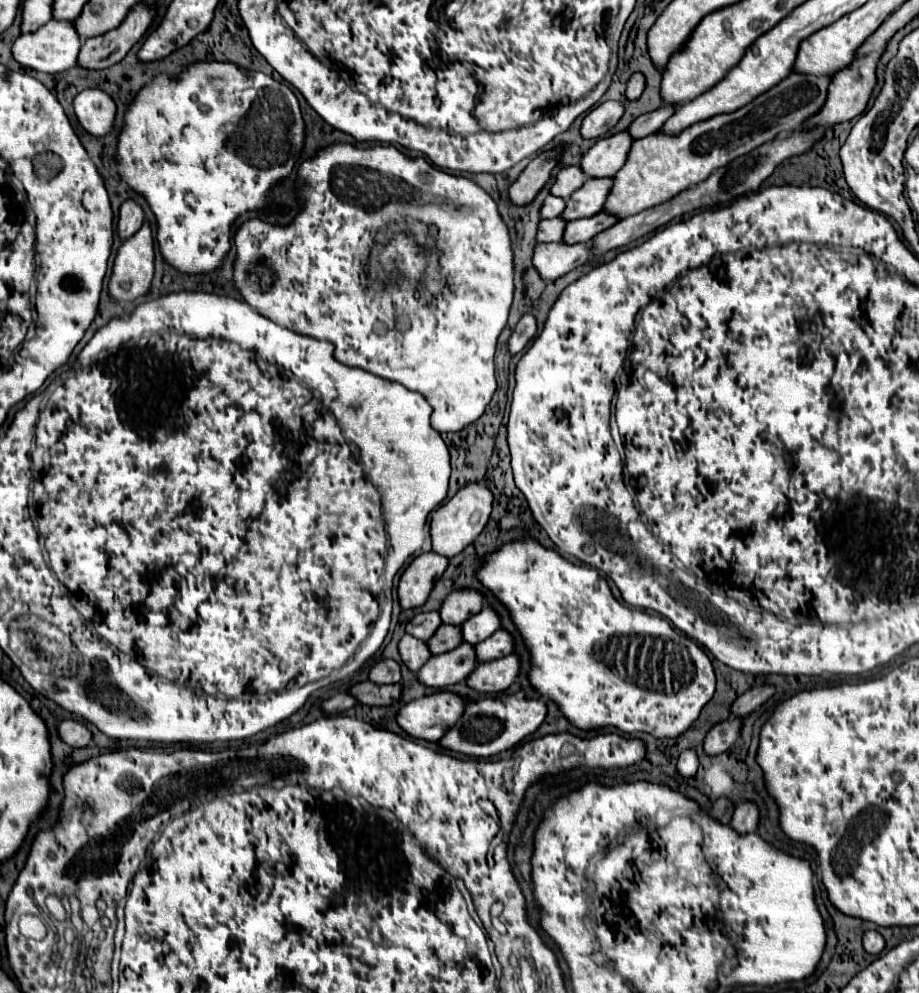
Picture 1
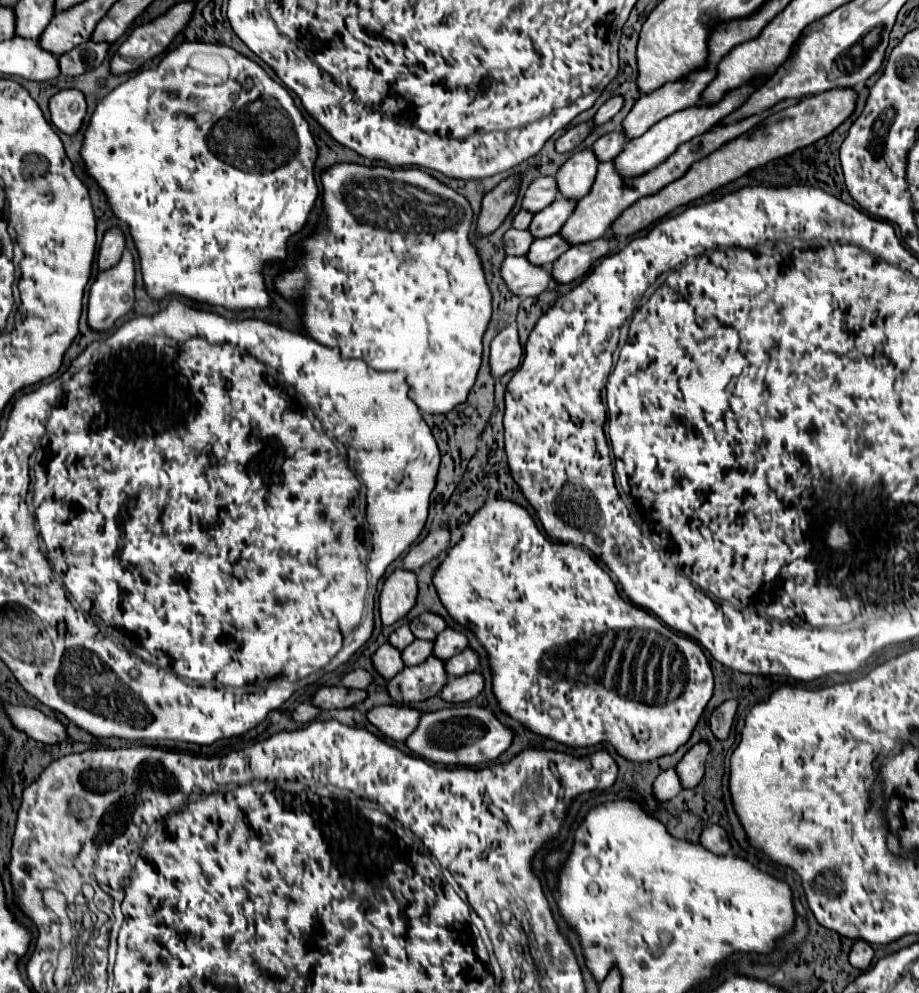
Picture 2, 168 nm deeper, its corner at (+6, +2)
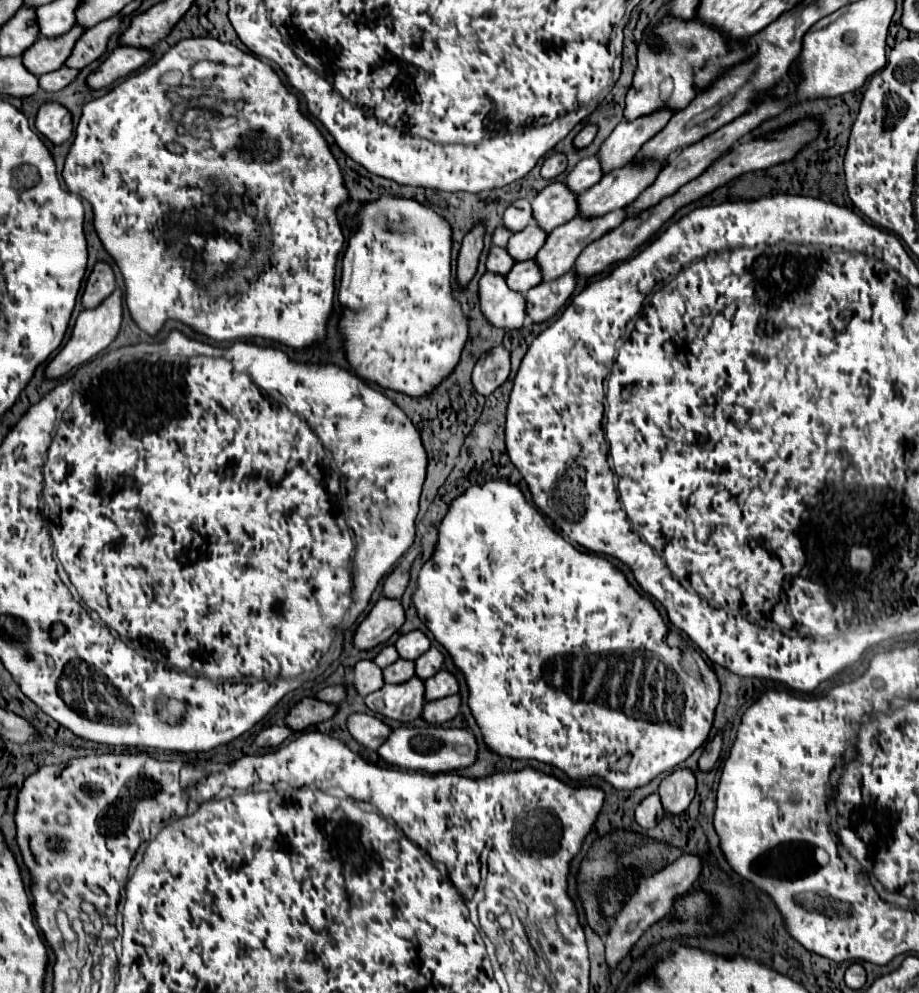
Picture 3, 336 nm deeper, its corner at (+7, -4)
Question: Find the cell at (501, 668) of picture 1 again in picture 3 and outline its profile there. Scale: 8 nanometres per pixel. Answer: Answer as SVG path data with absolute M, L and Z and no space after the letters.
M453 694L449 698L439 698L439 700L431 700L427 702L427 706L423 708L423 718L427 722L435 722L435 724L443 724L447 720L451 720L461 706L461 694Z

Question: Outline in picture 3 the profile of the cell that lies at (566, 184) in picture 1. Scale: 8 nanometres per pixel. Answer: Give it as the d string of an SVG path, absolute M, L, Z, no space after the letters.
M527 198L513 202L503 214L503 226L507 226L511 232L519 232L531 222L533 222L533 208L531 200Z

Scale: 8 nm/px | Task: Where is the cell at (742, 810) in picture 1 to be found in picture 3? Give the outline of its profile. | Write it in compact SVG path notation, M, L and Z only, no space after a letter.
M683 854L681 858L677 858L673 864L669 864L667 868L663 868L661 872L645 878L641 882L641 886L637 888L637 892L631 896L631 900L623 906L621 914L617 916L617 920L613 922L607 938L605 938L605 958L607 958L607 966L613 972L621 960L631 952L633 944L643 936L643 932L653 926L655 922L659 922L663 916L669 914L669 910L673 908L673 902L679 894L687 892L691 888L691 884L695 884L701 878L701 856L699 854Z

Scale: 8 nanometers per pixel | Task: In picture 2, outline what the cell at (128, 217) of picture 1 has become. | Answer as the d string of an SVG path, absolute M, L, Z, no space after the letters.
M112 228L106 232L100 250L98 250L98 270L108 270L110 266L116 266L122 252L124 252L124 236L118 228Z

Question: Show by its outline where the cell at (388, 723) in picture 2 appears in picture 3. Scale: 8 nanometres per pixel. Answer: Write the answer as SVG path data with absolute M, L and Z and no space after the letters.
M353 714L347 720L351 736L369 750L377 750L393 732L379 716L375 714Z

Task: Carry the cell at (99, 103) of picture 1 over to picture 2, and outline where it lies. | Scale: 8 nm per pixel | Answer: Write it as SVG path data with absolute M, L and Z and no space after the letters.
M62 90L48 102L52 124L64 134L76 134L86 116L86 100L80 90Z

